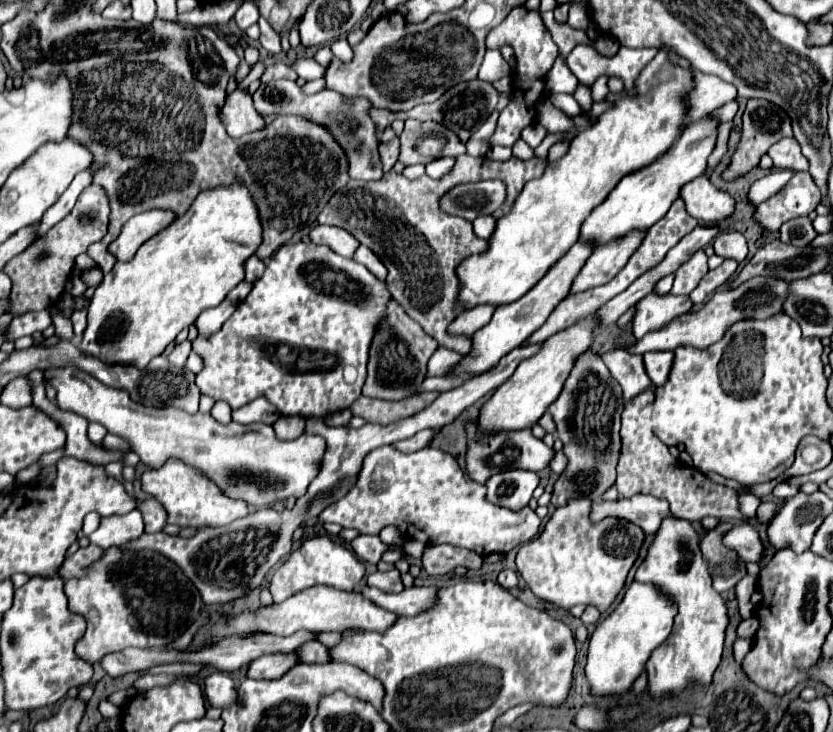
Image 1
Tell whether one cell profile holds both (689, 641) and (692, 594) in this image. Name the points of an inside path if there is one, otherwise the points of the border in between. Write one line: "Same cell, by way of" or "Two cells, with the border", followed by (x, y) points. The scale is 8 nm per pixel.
Same cell, by way of (688, 625)

